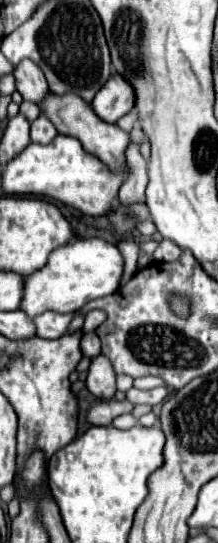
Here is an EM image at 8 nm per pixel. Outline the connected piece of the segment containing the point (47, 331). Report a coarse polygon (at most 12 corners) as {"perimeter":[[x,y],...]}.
{"perimeter":[[43,312],[35,316],[39,338],[59,338],[71,314]]}

